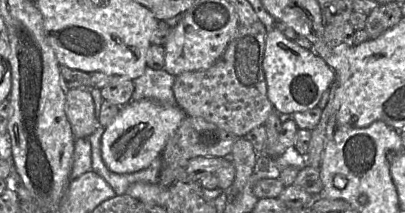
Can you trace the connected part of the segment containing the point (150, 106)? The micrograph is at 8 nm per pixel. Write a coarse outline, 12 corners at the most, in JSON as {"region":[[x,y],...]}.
{"region":[[150,99],[121,106],[101,138],[110,171],[147,168],[187,116]]}

